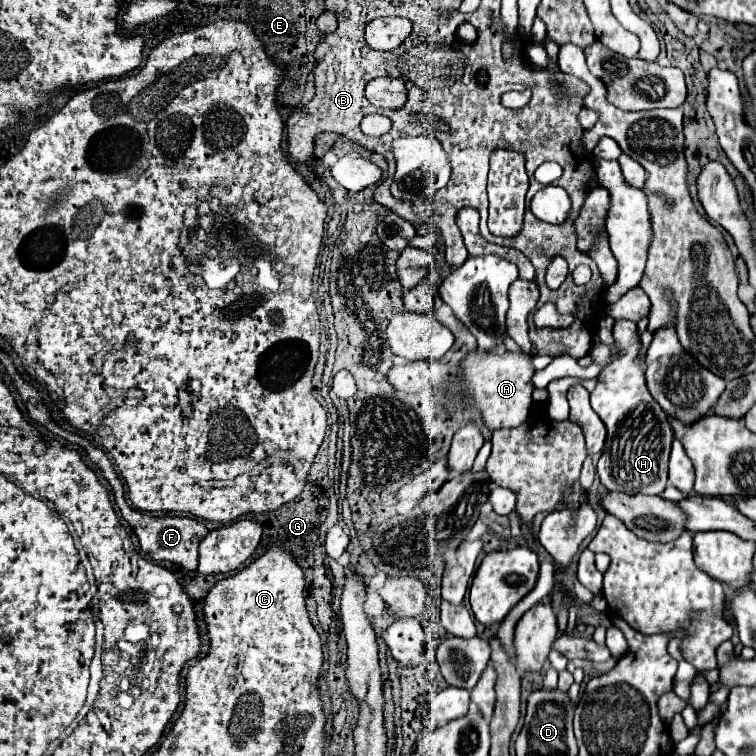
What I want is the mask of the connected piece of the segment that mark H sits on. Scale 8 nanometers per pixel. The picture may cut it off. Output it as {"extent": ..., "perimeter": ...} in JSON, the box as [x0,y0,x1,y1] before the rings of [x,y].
{"extent":[591,319,673,495],"perimeter":[[[627,319],[615,321],[613,337],[621,357],[611,359],[615,349],[607,345],[593,345],[591,349],[591,357],[597,363],[607,363],[599,375],[599,385],[591,391],[591,407],[607,427],[607,441],[597,461],[597,475],[607,491],[623,491],[627,495],[659,495],[667,485],[667,461],[673,431],[667,415],[647,391],[643,365],[635,363],[641,347],[641,341],[637,339],[637,323]]]}

